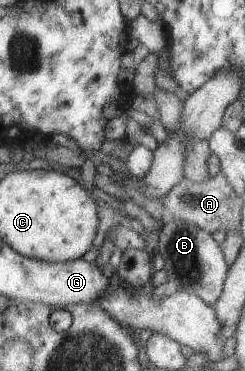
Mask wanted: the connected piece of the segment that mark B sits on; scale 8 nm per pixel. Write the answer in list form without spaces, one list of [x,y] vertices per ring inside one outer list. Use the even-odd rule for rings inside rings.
[[[185,221],[165,223],[160,228],[157,252],[164,258],[170,282],[181,284],[181,290],[199,296],[207,304],[215,304],[228,275],[228,264],[221,244],[210,232]]]

